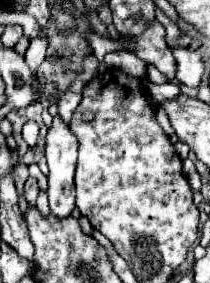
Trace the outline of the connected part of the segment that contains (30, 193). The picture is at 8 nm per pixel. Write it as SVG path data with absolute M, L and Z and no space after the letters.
M29 178L25 182L25 200L29 202L29 206L35 206L35 200L37 200L37 194L39 194L39 188L37 188L37 180L35 178Z

